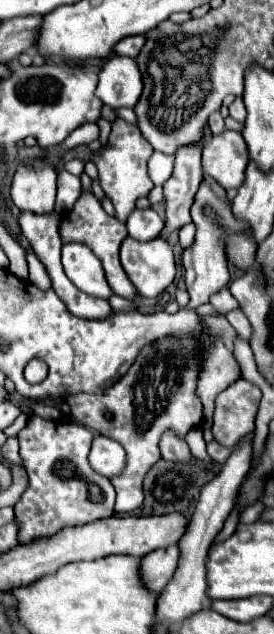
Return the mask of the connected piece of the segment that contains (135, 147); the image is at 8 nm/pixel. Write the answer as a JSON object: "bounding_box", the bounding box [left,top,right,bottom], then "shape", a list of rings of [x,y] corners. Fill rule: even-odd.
{"bounding_box":[92,120,154,222],"shape":[[[114,120],[112,122],[112,132],[108,138],[108,144],[92,154],[92,162],[96,164],[100,172],[100,186],[104,188],[106,196],[112,200],[116,208],[116,218],[120,222],[126,222],[128,214],[134,210],[136,200],[142,196],[148,196],[150,190],[154,188],[154,182],[148,176],[148,158],[154,152],[146,140],[142,140],[142,134],[138,132],[136,124],[128,124],[124,120]]]}

